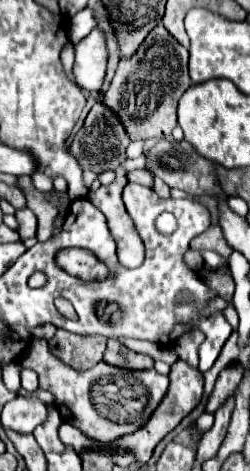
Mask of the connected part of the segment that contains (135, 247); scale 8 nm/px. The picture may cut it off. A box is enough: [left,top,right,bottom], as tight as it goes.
[88,158,146,268]

